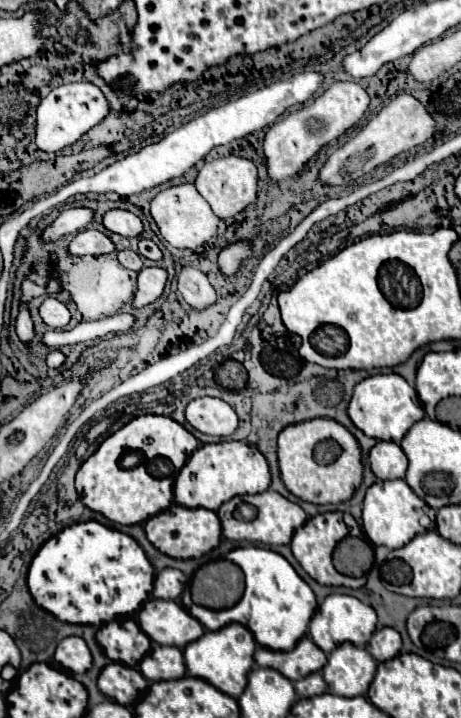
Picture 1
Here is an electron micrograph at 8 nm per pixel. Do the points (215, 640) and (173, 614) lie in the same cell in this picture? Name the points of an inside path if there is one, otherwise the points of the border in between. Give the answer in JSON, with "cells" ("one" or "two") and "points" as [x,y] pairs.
{"cells":"two","points":[[183,650],[192,641],[197,641],[200,637],[202,637],[202,635],[204,635],[205,633],[205,630]]}

